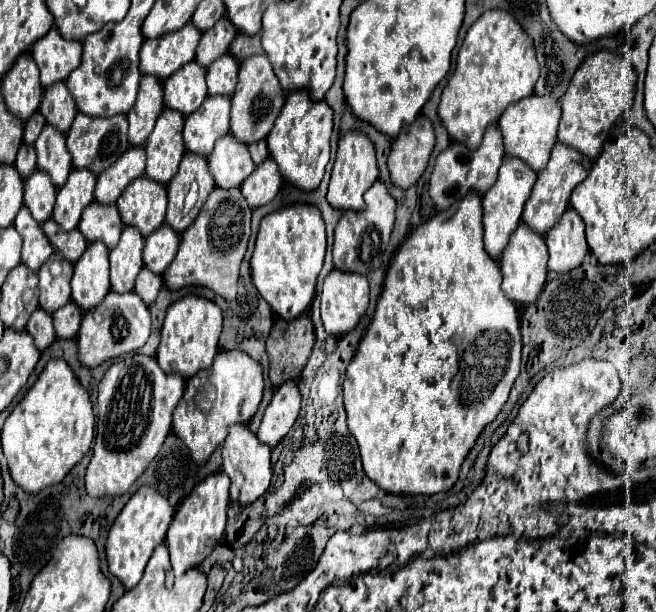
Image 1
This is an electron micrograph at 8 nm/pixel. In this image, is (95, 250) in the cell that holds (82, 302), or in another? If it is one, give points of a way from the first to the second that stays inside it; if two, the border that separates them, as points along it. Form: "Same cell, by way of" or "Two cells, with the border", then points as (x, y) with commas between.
Same cell, by way of (95, 298)

